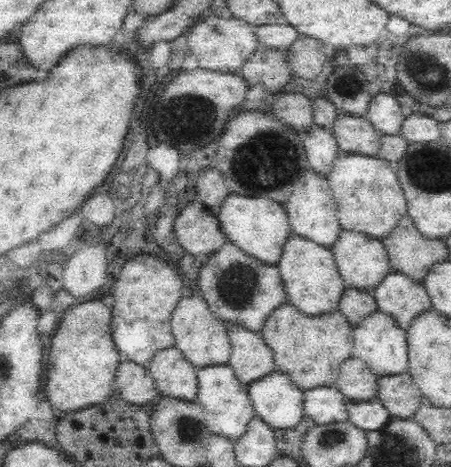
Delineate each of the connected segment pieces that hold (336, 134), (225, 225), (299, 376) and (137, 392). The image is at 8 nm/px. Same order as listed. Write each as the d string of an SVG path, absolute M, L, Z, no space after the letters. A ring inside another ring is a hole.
M339 114L330 127L339 152L374 157L379 151L379 133L365 116Z
M229 193L220 202L216 218L228 242L234 243L246 254L269 265L278 262L282 245L291 233L283 205L271 198L246 197Z
M284 302L268 314L258 332L272 350L275 370L286 374L302 391L334 386L341 362L352 356L352 326L338 308L320 315L309 315Z
M132 361L120 362L114 374L113 393L130 404L144 404L158 397L153 377L146 369Z

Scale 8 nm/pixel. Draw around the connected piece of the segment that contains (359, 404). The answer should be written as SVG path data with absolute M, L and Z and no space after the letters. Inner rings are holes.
M377 396L362 401L346 400L345 403L349 422L352 422L352 424L365 432L377 430L385 426L388 421L388 416L390 415L388 409L384 407Z

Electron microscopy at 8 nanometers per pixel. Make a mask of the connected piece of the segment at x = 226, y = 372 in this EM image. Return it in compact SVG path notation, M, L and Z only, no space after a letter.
M226 363L216 366L202 366L196 369L197 393L194 400L206 411L206 425L210 433L238 439L246 432L254 409L247 393L247 383L236 378L232 367Z

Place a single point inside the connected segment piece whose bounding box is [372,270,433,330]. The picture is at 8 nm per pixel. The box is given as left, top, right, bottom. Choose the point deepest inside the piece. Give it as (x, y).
(397, 294)

